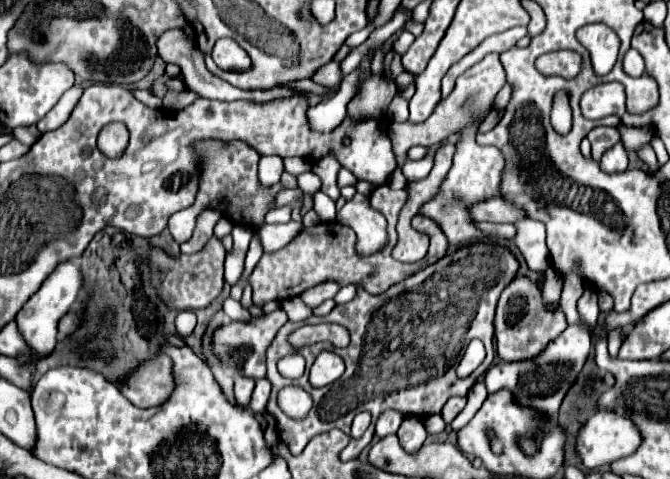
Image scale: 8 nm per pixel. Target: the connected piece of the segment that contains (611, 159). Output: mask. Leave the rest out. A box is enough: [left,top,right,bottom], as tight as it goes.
[600,142,628,174]

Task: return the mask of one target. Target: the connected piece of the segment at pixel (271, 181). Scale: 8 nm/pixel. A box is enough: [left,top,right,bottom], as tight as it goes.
[260,156,284,186]

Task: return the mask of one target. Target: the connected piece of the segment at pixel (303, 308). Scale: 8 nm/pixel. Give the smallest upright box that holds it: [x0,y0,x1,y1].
[282,296,312,322]

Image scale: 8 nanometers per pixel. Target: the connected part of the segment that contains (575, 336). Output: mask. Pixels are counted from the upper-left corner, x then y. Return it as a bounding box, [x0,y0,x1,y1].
[484,290,600,416]

